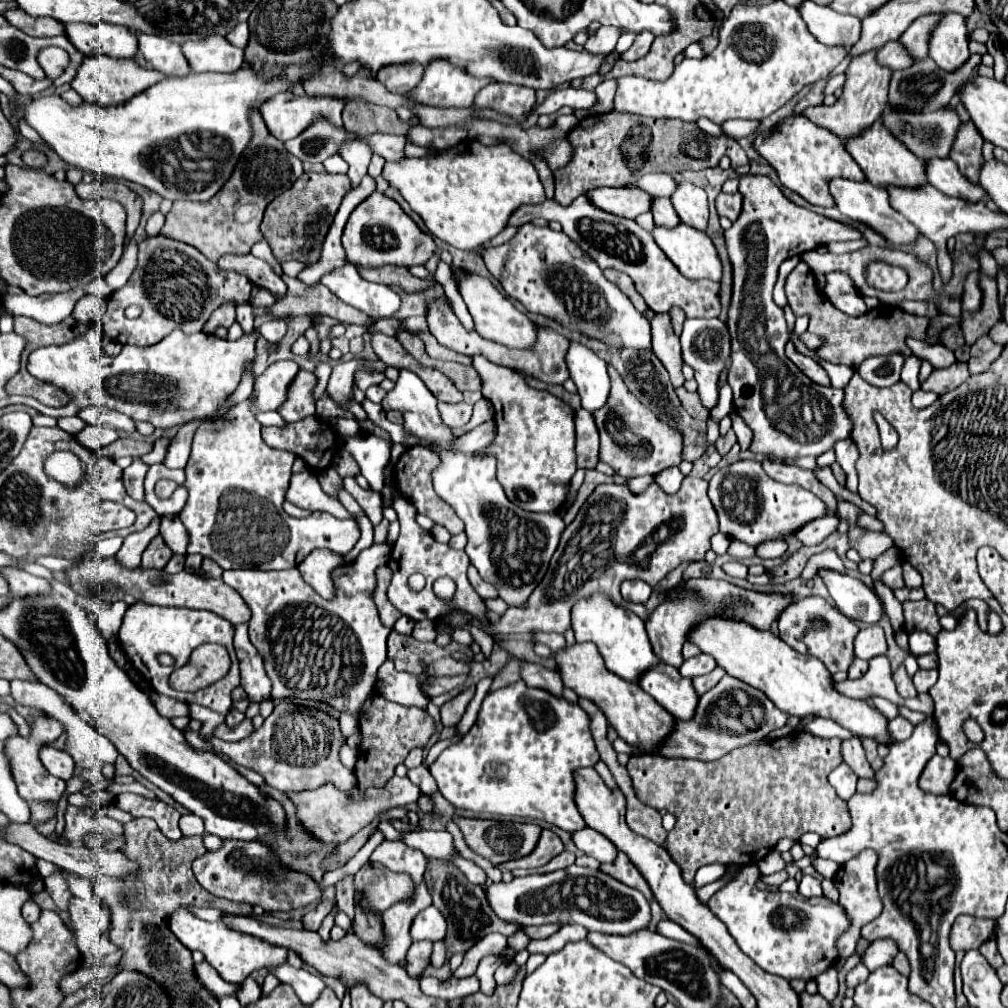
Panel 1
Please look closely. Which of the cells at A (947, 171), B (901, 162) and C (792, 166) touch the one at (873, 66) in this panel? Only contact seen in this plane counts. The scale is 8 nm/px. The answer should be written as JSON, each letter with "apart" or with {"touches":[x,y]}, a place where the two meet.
{"A":"apart","B":{"touches":[863,129]},"C":{"touches":[822,127]}}

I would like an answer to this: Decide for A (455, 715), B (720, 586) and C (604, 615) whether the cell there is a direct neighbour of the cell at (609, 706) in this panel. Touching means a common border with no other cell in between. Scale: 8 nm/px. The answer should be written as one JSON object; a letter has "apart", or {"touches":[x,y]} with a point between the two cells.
{"A":"apart","B":"apart","C":{"touches":[604,661]}}

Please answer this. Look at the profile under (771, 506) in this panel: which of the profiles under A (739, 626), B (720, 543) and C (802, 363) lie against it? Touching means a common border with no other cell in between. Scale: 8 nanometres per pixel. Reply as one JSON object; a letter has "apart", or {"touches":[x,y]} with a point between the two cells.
{"A":"apart","B":{"touches":[724,534]},"C":"apart"}

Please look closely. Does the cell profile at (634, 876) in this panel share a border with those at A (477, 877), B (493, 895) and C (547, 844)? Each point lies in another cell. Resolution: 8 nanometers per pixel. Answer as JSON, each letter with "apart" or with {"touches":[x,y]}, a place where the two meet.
{"A":"apart","B":{"touches":[625,884]},"C":"apart"}

